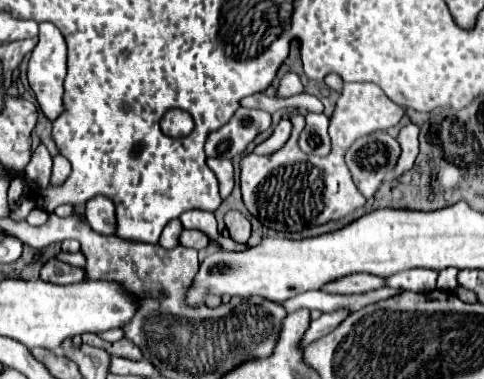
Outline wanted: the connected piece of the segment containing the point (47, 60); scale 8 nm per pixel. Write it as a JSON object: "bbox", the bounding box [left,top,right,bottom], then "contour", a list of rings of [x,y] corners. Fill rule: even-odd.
{"bbox":[28,23,66,121],"contour":[[[40,23],[40,41],[32,51],[30,63],[28,63],[28,81],[36,95],[36,101],[44,115],[54,121],[62,113],[62,93],[64,93],[64,77],[66,77],[66,41],[60,33],[60,29],[52,23]]]}

